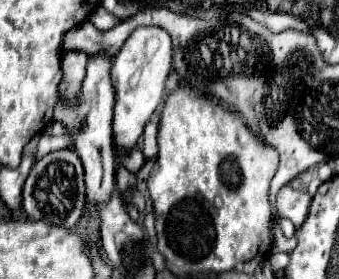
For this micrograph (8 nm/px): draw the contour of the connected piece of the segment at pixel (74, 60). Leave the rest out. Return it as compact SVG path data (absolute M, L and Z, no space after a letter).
M67 51L63 59L63 81L59 87L59 95L67 101L73 101L79 91L81 83L85 77L85 67L87 67L89 55L83 51Z

